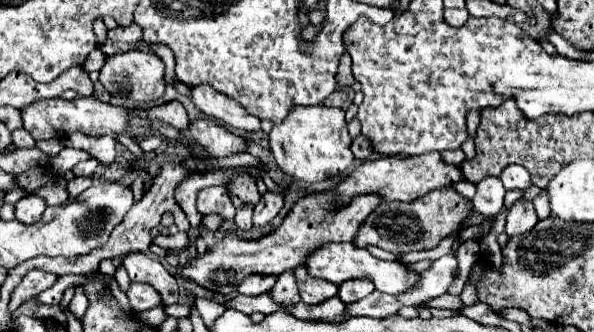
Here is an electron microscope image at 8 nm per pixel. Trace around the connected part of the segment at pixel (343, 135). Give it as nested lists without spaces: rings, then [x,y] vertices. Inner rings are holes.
[[[315,105],[315,107],[293,107],[283,123],[273,125],[271,133],[271,151],[277,165],[291,177],[303,179],[307,183],[319,183],[335,179],[341,173],[347,173],[355,161],[351,153],[351,137],[347,133],[345,113],[339,107]]]

